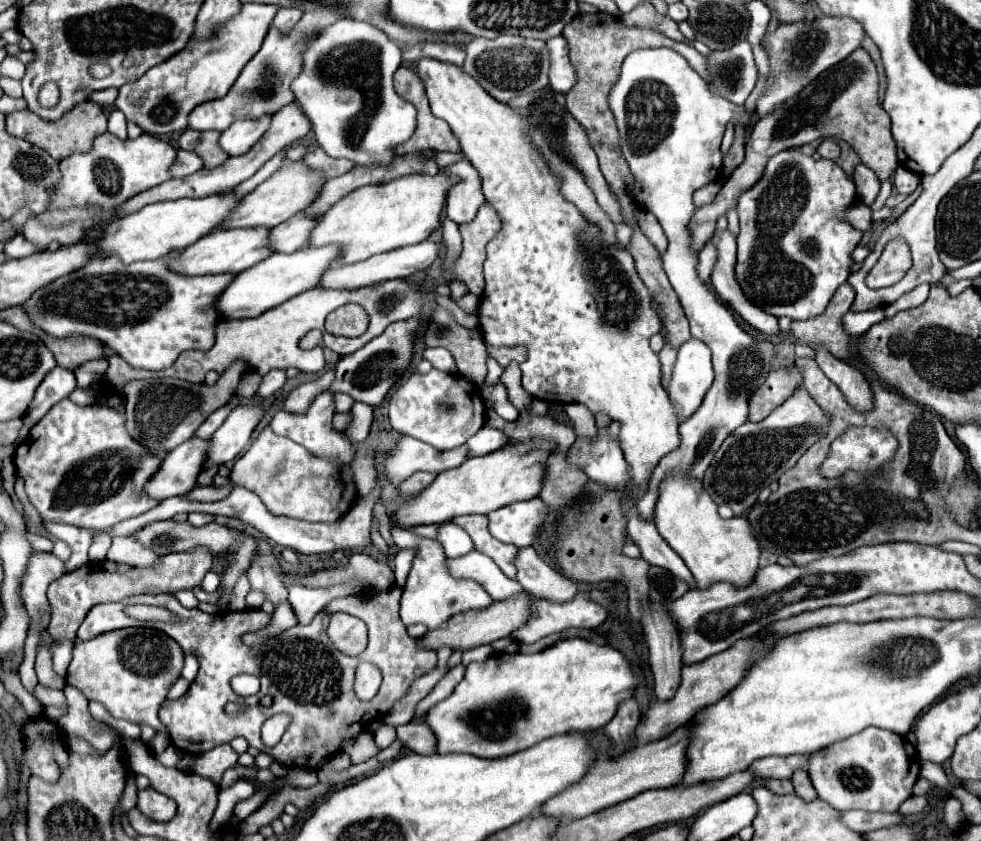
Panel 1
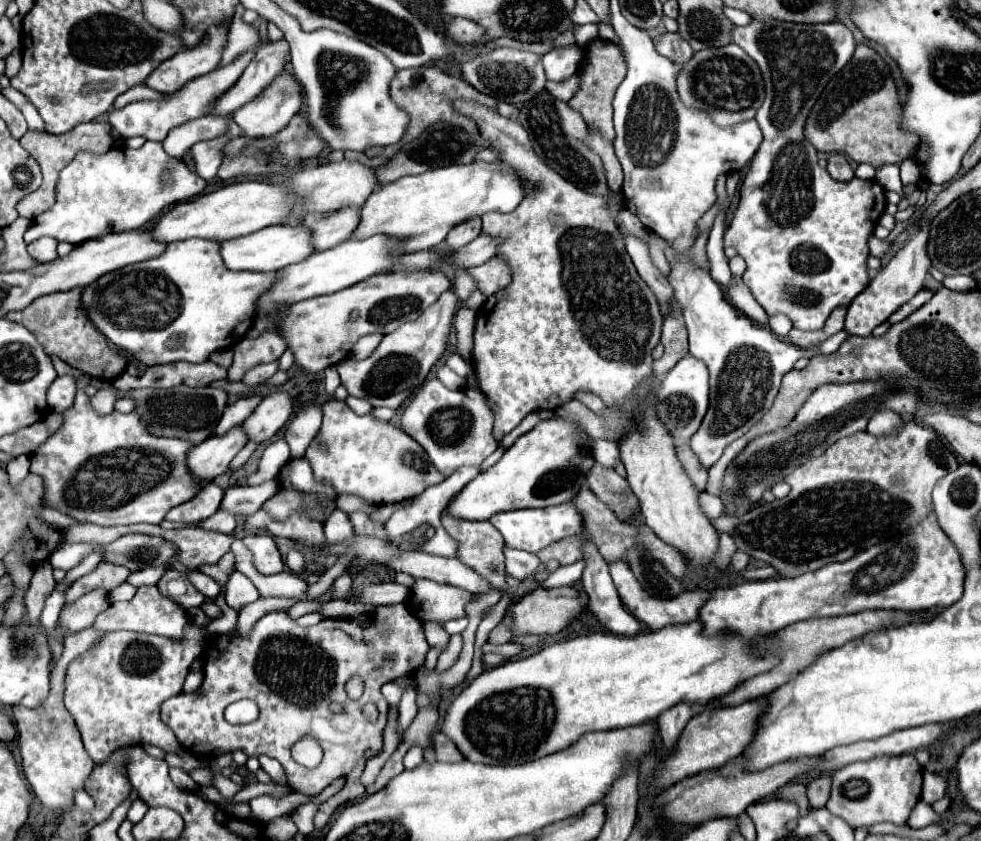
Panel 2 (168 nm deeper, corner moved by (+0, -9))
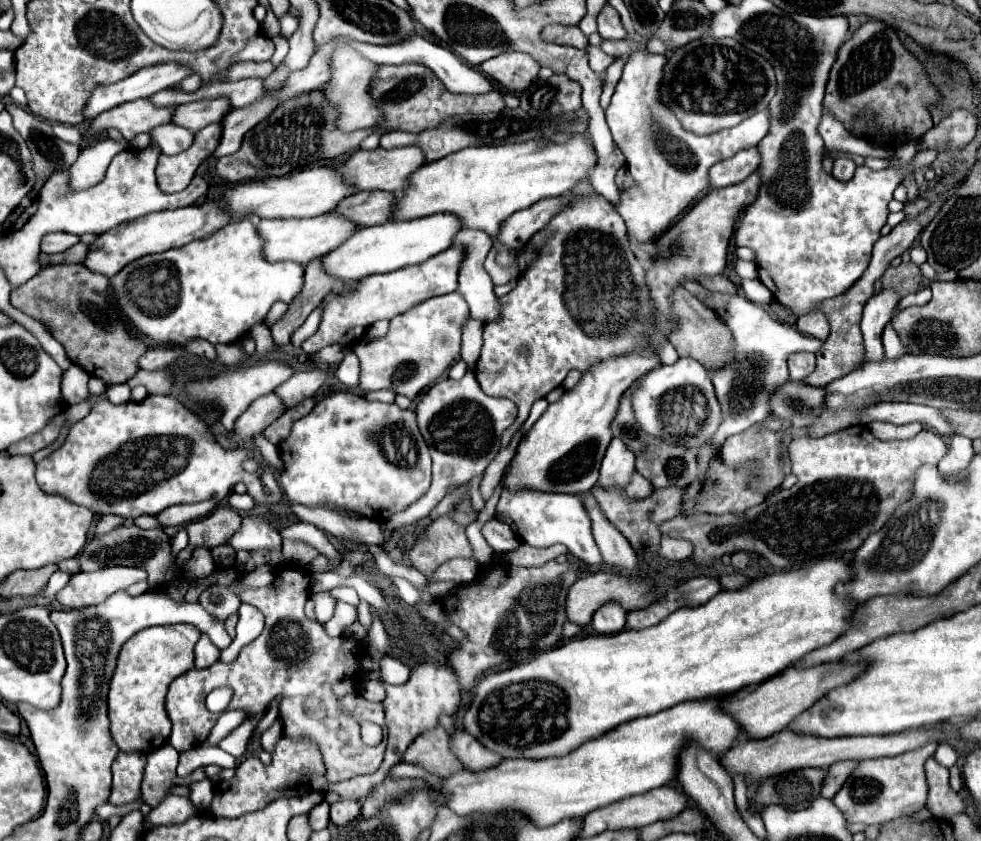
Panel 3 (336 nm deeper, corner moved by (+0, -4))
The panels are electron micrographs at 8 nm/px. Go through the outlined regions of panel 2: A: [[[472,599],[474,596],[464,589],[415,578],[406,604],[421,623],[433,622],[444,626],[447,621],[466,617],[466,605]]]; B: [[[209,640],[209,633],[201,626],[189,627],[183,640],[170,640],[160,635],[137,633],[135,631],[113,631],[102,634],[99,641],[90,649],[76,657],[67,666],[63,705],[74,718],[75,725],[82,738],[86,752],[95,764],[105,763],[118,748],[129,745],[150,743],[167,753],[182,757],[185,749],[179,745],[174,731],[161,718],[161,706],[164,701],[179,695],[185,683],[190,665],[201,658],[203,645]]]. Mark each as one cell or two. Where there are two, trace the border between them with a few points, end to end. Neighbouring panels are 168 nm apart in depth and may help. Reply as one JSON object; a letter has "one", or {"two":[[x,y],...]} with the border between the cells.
{"A":"one","B":"one"}

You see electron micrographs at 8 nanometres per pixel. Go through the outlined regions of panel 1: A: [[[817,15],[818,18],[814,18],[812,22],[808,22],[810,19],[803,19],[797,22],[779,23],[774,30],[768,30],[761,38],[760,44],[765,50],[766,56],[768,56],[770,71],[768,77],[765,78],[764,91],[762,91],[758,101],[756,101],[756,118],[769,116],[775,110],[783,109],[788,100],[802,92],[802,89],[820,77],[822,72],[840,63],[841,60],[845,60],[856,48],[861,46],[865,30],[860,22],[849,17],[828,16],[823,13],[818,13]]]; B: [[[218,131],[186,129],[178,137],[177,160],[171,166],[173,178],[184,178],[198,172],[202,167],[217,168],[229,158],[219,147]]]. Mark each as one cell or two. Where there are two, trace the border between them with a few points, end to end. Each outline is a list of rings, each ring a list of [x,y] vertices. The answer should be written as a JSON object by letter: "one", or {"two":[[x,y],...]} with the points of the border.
{"A":"one","B":{"two":[[179,149],[195,151],[201,157],[204,166]]}}

